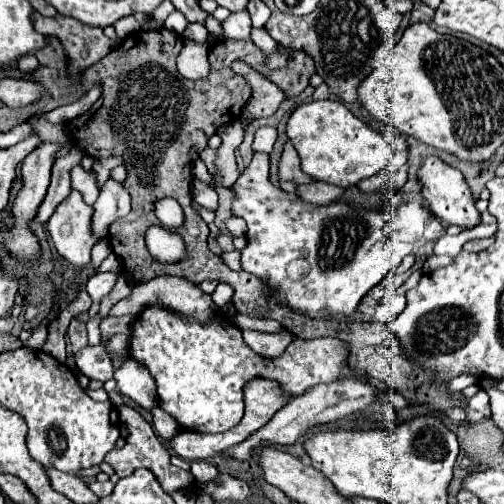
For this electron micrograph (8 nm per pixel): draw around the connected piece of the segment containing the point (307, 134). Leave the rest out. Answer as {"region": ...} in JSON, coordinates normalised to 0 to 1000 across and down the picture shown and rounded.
{"region":[[[621,198],[597,206],[569,242],[569,270],[597,313],[597,337],[637,361],[677,373],[708,369],[720,353],[748,345],[780,313],[780,294],[728,242],[708,234],[681,202]]]}

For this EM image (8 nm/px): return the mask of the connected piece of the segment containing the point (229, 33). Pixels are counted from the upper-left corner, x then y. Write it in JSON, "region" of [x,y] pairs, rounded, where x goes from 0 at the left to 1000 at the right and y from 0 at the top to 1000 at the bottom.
{"region":[[[474,20],[462,24],[450,40],[438,44],[442,56],[442,71],[446,75],[470,75],[470,79],[494,79],[494,63],[498,63],[498,36],[490,20]]]}

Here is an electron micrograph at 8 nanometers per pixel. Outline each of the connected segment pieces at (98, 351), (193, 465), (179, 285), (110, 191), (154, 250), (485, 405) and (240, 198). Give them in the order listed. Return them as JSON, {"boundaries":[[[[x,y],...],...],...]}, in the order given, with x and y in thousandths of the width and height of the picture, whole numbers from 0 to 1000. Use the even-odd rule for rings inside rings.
{"boundaries":[[[[200,683],[192,687],[169,687],[165,694],[157,694],[149,702],[153,714],[153,730],[181,754],[216,754],[224,750],[224,722],[216,702],[208,698],[208,690]]],[[[343,905],[343,909],[339,909],[339,917],[343,917],[347,925],[355,925],[355,929],[363,929],[363,933],[379,937],[391,952],[403,952],[403,956],[415,956],[415,952],[423,952],[423,948],[427,948],[427,940],[435,940],[435,937],[427,933],[427,925],[419,925],[415,917],[367,913],[367,909],[359,909],[359,905]]],[[[319,548],[319,552],[304,552],[292,563],[272,563],[264,571],[264,583],[252,595],[232,599],[220,611],[220,627],[244,627],[244,623],[276,623],[288,607],[304,607],[308,599],[319,599],[327,611],[339,611],[347,619],[359,619],[363,627],[375,627],[379,635],[415,635],[427,619],[427,603],[419,595],[415,583],[407,583],[395,563],[371,560],[371,552],[351,552],[351,548]]],[[[216,353],[204,373],[200,373],[200,389],[192,393],[188,401],[188,425],[185,425],[185,460],[192,468],[204,468],[212,464],[216,448],[236,433],[236,429],[252,429],[256,417],[260,417],[260,389],[252,381],[252,373]]],[[[300,448],[288,468],[300,508],[315,520],[355,520],[367,512],[367,484],[351,460],[323,448]]],[[[950,774],[935,794],[931,794],[931,813],[938,813],[942,821],[950,821],[950,825],[958,825],[958,829],[966,829],[970,825],[970,790],[966,790],[966,782],[958,778],[958,774]]],[[[510,302],[498,325],[478,341],[474,357],[458,369],[458,417],[466,429],[486,433],[490,440],[490,488],[478,496],[482,536],[530,556],[558,603],[577,607],[581,615],[617,631],[669,631],[677,623],[700,623],[716,591],[792,524],[788,516],[827,504],[847,480],[871,476],[883,464],[883,448],[827,397],[796,401],[788,413],[772,409],[772,417],[724,417],[692,409],[688,401],[629,409],[597,397],[589,385],[546,373],[534,357],[534,335],[534,310]],[[589,516],[601,516],[609,536],[593,552],[581,552],[573,544],[573,524]]]]}

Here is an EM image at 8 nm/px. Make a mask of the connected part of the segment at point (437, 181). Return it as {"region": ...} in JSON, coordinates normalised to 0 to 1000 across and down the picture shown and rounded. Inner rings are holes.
{"region":[[[851,310],[839,325],[839,333],[831,337],[831,361],[839,365],[839,393],[847,397],[855,421],[875,433],[879,440],[887,444],[903,444],[903,448],[915,448],[919,456],[931,456],[931,452],[942,452],[954,437],[954,425],[950,417],[942,413],[942,393],[919,353],[919,345],[907,337],[907,333],[895,333],[891,325],[875,321],[871,313],[863,310]]]}

